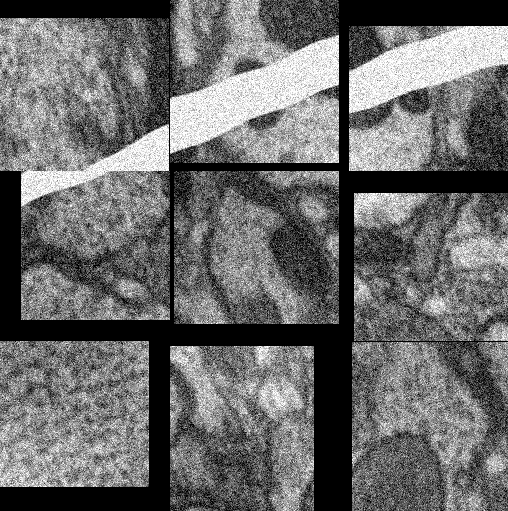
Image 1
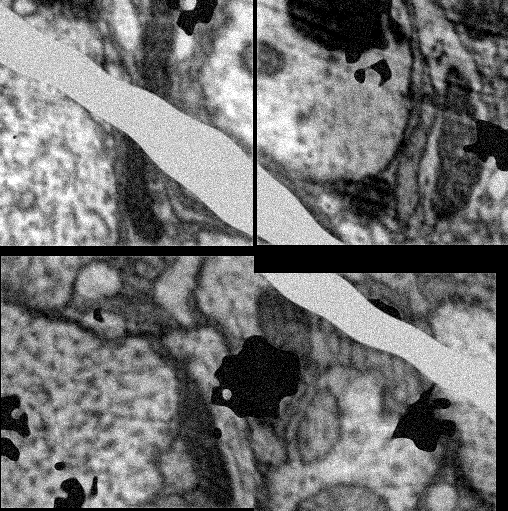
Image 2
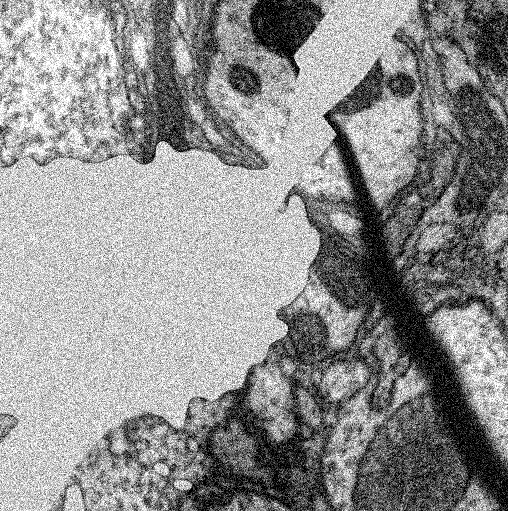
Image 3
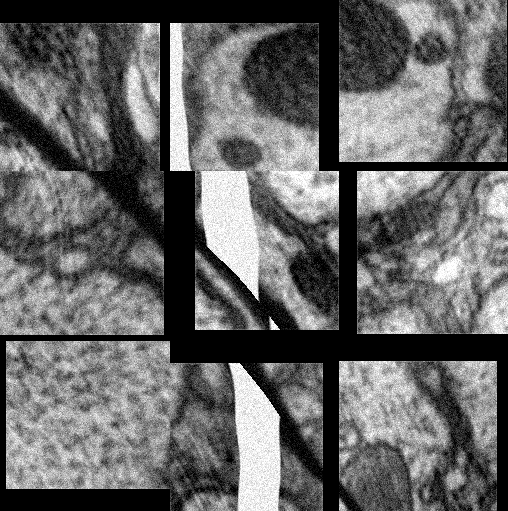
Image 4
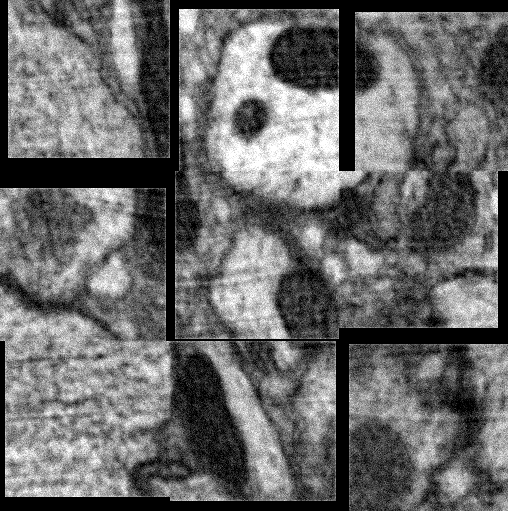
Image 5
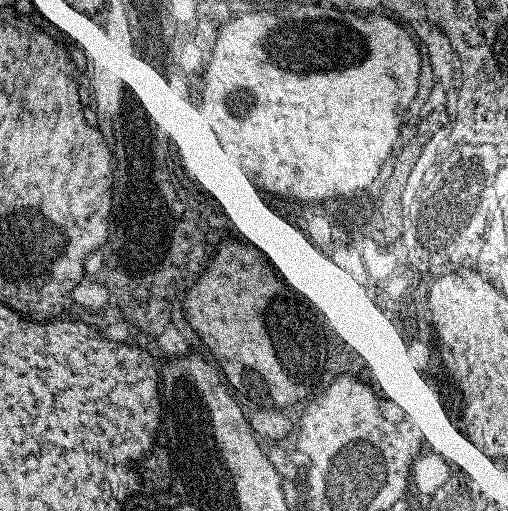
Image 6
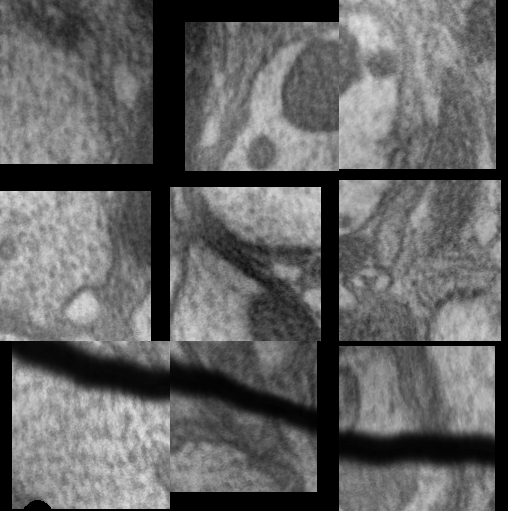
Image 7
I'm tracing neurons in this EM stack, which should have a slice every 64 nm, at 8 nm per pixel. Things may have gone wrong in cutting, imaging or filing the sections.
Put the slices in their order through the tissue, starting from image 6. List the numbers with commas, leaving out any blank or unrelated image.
6, 5, 2, 7, 3, 1, 4

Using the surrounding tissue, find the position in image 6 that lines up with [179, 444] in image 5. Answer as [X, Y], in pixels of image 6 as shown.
[170, 473]

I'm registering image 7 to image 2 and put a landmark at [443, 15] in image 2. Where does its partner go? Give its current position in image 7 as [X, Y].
[440, 40]

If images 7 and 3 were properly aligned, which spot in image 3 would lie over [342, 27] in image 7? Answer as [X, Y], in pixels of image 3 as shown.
[315, 9]

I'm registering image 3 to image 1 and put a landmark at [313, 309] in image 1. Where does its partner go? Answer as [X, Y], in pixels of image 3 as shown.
[359, 314]

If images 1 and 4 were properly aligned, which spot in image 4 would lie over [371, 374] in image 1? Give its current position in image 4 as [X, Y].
[352, 392]

